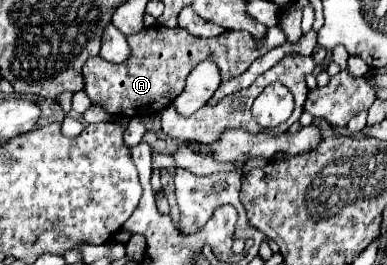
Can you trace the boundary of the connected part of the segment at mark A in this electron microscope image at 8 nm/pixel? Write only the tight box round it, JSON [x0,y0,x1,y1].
[82,25,286,117]

